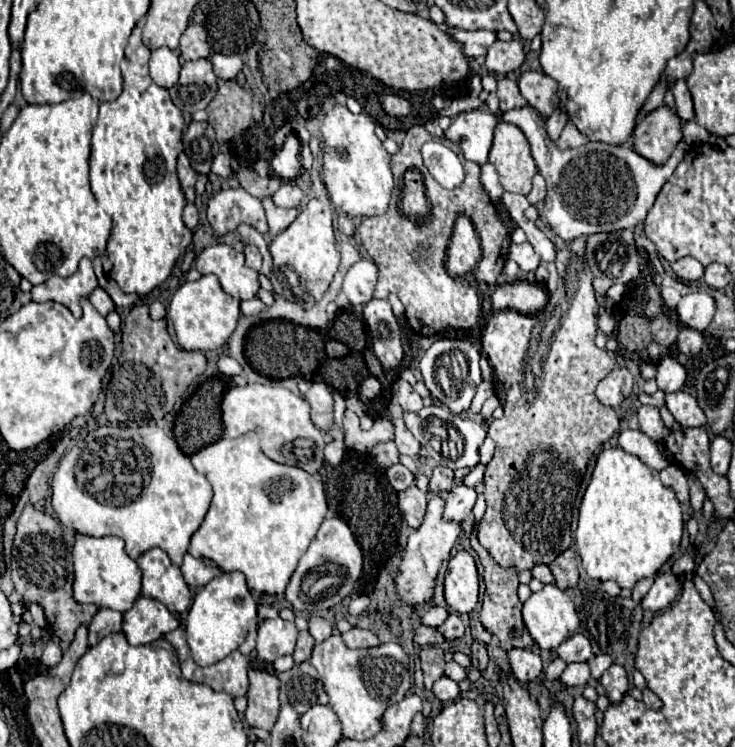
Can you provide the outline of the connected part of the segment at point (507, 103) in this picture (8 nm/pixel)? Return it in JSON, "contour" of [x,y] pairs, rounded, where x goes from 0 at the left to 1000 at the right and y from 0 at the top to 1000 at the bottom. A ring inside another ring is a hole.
{"contour":[[[680,103],[678,106],[675,127],[680,133],[680,149],[691,149],[691,146],[702,146],[702,143],[716,141],[716,133],[707,127],[707,119],[705,119],[702,108],[697,108],[694,103]]]}

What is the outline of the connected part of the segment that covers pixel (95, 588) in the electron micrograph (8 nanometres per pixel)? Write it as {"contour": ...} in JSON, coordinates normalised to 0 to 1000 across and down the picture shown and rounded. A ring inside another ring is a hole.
{"contour":[[[101,716],[98,751],[101,751],[101,802],[106,807],[128,807],[133,813],[150,813],[155,818],[174,818],[190,797],[193,767],[182,748],[169,738],[169,724],[163,719],[122,719]]]}

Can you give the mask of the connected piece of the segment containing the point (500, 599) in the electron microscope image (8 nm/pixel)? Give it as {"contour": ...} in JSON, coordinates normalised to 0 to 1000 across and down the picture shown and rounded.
{"contour":[[[648,714],[639,716],[639,724],[642,724],[642,732],[648,735],[656,756],[659,756],[659,778],[661,778],[661,794],[659,794],[659,805],[656,805],[656,815],[650,821],[650,829],[653,834],[659,837],[661,845],[667,845],[672,853],[678,853],[680,858],[680,866],[686,871],[694,871],[699,866],[710,866],[710,869],[718,869],[727,863],[727,855],[721,853],[713,831],[710,831],[710,807],[702,797],[702,788],[705,788],[705,767],[699,762],[683,762],[672,748],[669,743],[650,727],[648,722]]]}

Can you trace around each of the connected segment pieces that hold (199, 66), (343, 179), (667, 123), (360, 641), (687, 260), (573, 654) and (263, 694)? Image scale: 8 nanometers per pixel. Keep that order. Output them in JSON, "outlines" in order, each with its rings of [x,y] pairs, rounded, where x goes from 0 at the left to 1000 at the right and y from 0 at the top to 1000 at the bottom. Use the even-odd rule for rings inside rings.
{"outlines":[[[[283,79],[253,82],[245,95],[245,108],[231,119],[231,130],[250,151],[280,146],[294,127],[294,100]]],[[[454,141],[438,162],[438,237],[449,269],[473,290],[506,290],[528,282],[536,240],[531,229],[531,205],[509,178],[512,162],[501,151],[476,151],[471,141]]],[[[901,141],[879,151],[863,173],[863,199],[890,216],[903,218],[928,189],[928,159],[912,143]]],[[[476,842],[473,847],[465,850],[468,861],[476,866],[476,869],[490,869],[490,866],[512,866],[517,863],[514,853],[506,847],[506,845],[498,845],[498,842]]],[[[928,344],[914,352],[914,363],[928,373],[928,376],[947,376],[958,368],[958,357],[944,347],[944,344]]],[[[781,847],[776,855],[770,855],[756,874],[762,877],[765,885],[770,888],[781,888],[781,885],[800,885],[805,877],[805,866],[803,858],[792,850],[792,847]]],[[[337,898],[340,920],[337,920],[337,946],[335,946],[335,965],[340,973],[356,973],[367,979],[376,968],[381,952],[381,909],[362,898]]]]}

